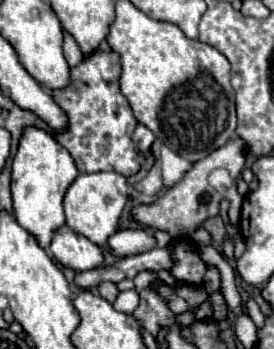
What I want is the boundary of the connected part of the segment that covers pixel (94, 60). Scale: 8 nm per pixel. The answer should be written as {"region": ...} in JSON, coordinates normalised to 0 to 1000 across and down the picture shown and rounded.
{"region":[[[347,146],[259,198],[245,249],[186,261],[201,295],[245,330],[245,364],[201,375],[201,398],[266,444],[288,496],[420,490],[471,507],[507,490],[507,444],[478,404],[500,347],[434,255],[434,215],[434,158],[412,146]]]}

